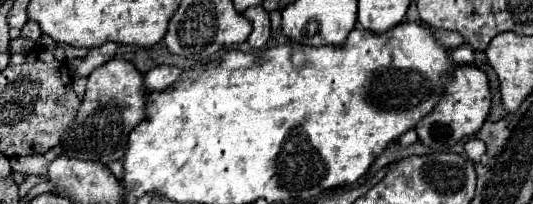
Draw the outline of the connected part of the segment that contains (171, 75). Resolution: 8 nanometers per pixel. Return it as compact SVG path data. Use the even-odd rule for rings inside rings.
M156 66L144 76L146 92L162 92L170 88L180 76L180 70L174 66Z

